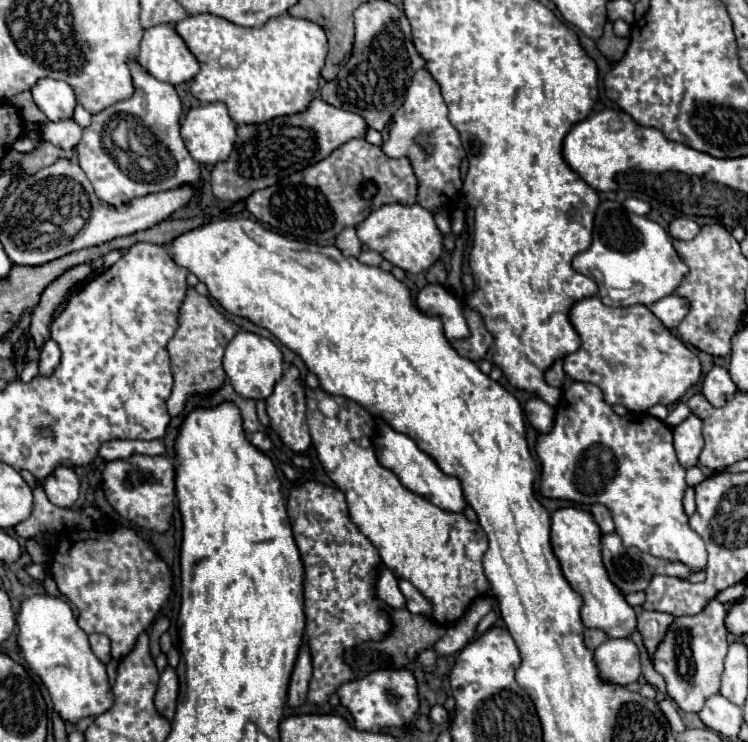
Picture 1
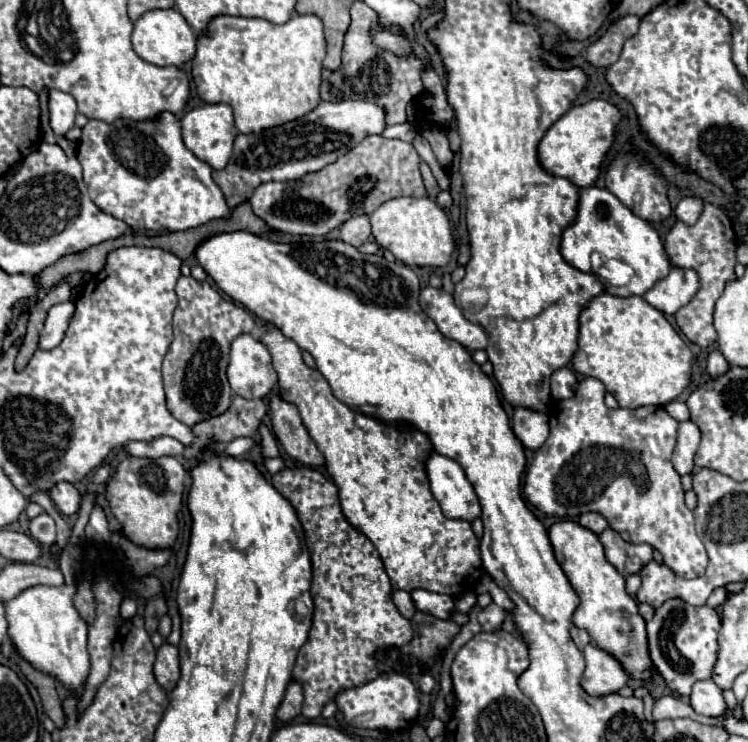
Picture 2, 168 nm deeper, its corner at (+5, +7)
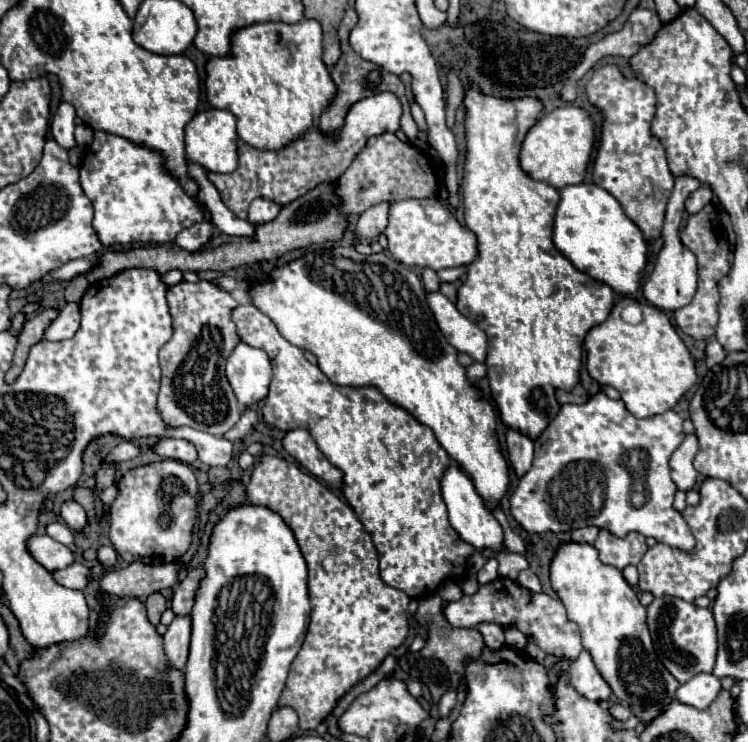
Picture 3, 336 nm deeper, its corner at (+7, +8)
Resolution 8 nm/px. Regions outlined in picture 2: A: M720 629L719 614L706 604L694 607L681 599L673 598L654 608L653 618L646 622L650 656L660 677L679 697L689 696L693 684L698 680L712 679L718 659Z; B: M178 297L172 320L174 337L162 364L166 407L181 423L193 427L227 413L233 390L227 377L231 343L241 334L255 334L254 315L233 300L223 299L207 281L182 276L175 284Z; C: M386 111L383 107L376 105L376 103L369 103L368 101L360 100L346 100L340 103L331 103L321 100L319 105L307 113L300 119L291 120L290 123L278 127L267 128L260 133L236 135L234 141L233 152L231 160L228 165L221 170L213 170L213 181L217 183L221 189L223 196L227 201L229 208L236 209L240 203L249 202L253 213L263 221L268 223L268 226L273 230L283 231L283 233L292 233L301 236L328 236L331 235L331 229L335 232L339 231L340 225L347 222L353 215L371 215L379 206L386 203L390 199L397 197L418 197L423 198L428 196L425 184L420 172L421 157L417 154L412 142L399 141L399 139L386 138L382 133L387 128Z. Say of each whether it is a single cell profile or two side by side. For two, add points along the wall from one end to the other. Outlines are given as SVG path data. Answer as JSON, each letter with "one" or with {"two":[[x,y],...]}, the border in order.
{"A":"one","B":"one","C":{"two":[[381,134],[368,134],[332,163],[297,180],[262,182],[248,201]]}}

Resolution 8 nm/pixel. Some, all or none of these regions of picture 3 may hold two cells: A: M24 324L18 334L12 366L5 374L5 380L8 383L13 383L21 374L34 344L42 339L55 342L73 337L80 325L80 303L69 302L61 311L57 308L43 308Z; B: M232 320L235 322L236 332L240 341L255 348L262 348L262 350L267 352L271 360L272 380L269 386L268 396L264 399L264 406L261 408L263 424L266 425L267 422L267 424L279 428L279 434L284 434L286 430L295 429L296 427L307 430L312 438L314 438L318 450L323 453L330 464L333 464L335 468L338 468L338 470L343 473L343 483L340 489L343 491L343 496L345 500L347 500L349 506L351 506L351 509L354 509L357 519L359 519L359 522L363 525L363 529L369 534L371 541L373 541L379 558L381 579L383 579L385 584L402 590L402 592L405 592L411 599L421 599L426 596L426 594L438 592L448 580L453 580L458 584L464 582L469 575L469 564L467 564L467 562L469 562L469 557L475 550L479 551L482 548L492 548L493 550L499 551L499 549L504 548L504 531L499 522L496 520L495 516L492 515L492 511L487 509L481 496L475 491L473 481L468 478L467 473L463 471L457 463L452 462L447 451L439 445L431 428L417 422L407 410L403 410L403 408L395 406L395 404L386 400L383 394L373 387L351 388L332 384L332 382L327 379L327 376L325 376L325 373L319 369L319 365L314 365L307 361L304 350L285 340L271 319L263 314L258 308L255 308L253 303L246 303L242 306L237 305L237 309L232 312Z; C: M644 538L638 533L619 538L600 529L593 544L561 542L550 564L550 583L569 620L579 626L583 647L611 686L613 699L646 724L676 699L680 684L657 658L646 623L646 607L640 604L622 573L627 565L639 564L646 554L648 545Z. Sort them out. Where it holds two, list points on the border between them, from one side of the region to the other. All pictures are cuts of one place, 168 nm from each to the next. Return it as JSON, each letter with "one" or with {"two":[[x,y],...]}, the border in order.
{"A":{"two":[[59,311],[44,330],[43,338]]},"B":{"two":[[453,462],[441,474],[439,485],[442,501],[450,525],[462,539],[476,549]]},"C":{"two":[[593,544],[597,550],[597,556],[602,561],[622,570]]}}

